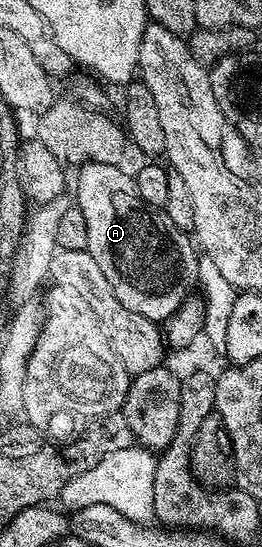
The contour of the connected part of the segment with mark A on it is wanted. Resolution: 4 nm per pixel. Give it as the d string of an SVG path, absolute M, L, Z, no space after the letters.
M89 161L81 164L77 168L78 171L78 199L76 195L76 206L84 213L84 221L88 221L88 245L86 250L90 252L92 257L96 257L96 265L100 265L100 273L108 281L108 285L112 289L112 293L120 301L120 305L124 305L132 313L140 313L140 317L148 317L155 321L165 321L172 317L172 313L176 313L176 309L180 309L180 305L191 294L190 291L198 282L198 261L199 252L196 250L196 243L187 232L181 231L175 223L166 215L165 210L149 207L144 201L144 197L140 197L140 189L134 183L134 175L126 172L122 167L113 167L104 163L91 163Z

